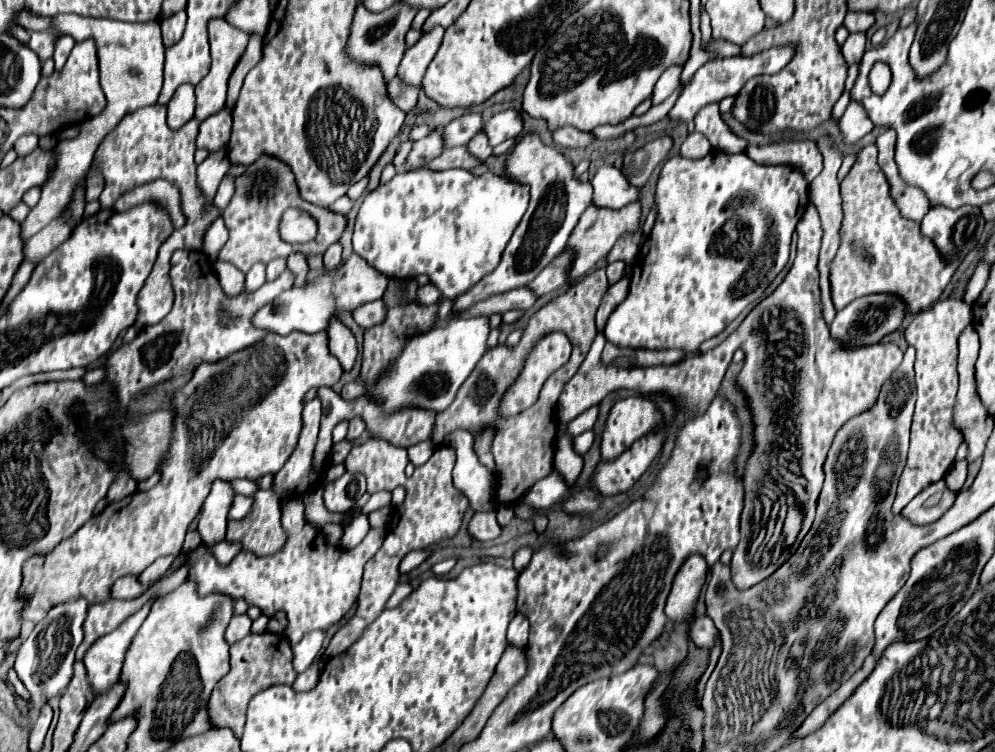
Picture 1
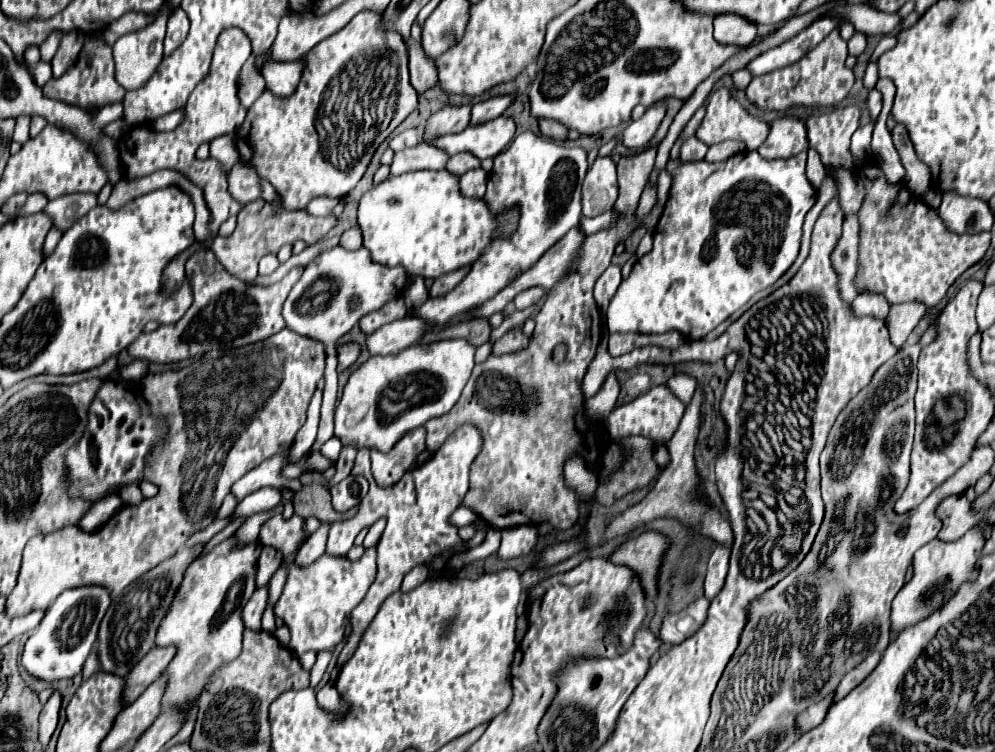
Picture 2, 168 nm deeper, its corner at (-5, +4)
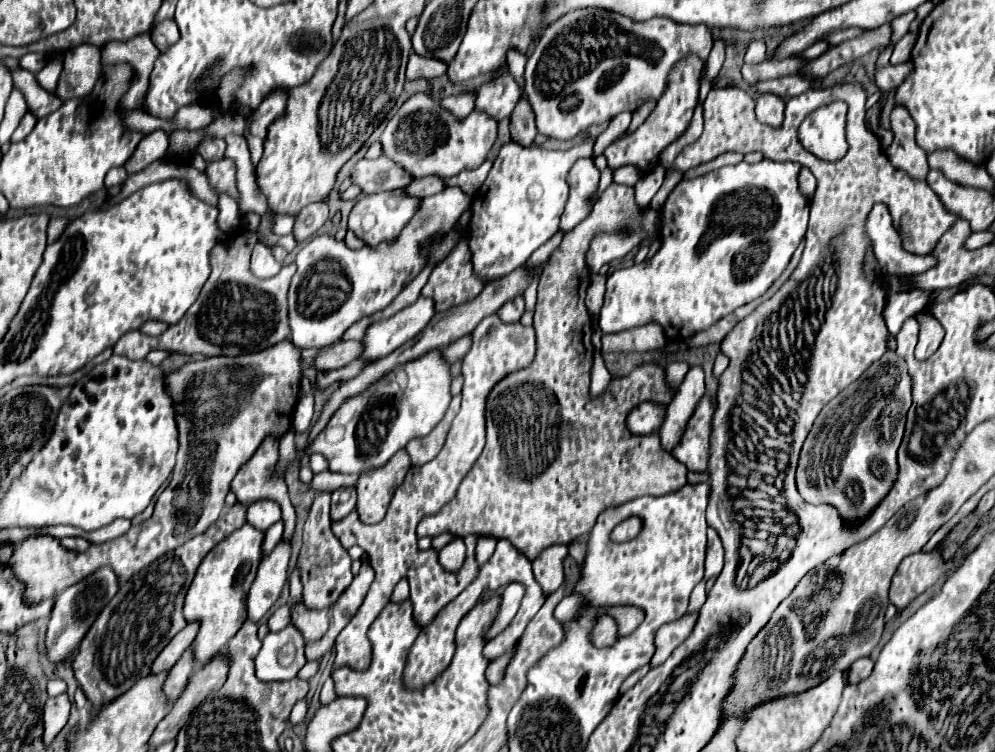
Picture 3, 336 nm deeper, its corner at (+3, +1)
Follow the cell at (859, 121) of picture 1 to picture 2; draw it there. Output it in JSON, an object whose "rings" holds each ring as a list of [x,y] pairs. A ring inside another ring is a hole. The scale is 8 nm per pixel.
{"rings":[[[874,88],[870,90],[870,98],[868,98],[868,110],[870,110],[870,118],[876,120],[880,110],[882,110],[882,94]]]}

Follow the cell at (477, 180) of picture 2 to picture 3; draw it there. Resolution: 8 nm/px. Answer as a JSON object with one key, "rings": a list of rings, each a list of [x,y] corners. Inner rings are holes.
{"rings":[[[446,187],[444,191],[424,199],[420,211],[404,227],[394,243],[382,243],[380,247],[362,247],[358,251],[348,249],[344,241],[336,241],[330,235],[316,235],[306,243],[298,255],[298,271],[292,277],[288,291],[288,321],[292,329],[292,343],[298,349],[322,349],[340,341],[344,331],[362,317],[374,315],[388,307],[394,297],[424,269],[424,253],[420,245],[434,235],[446,233],[460,215],[470,207],[470,197],[460,187]]]}

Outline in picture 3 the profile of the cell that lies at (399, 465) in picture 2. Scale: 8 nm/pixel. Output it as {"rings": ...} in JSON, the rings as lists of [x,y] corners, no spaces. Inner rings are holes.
{"rings":[[[406,449],[398,451],[384,467],[376,467],[372,471],[364,471],[360,475],[356,491],[358,491],[358,513],[364,523],[378,523],[388,509],[388,503],[396,491],[396,487],[404,481],[404,475],[410,469],[410,459]]]}

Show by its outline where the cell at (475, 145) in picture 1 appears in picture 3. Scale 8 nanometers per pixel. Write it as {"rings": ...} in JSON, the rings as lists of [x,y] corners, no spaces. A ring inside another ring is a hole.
{"rings":[[[428,175],[424,179],[414,179],[408,187],[406,193],[412,197],[428,197],[444,191],[444,179],[436,179],[436,175]]]}

